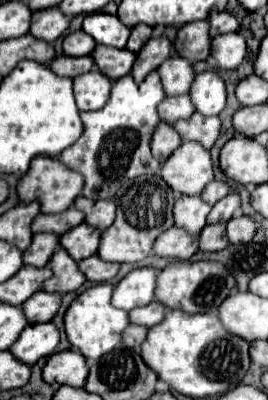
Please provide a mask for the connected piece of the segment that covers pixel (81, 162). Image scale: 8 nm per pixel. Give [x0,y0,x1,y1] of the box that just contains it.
[57,72,165,200]

